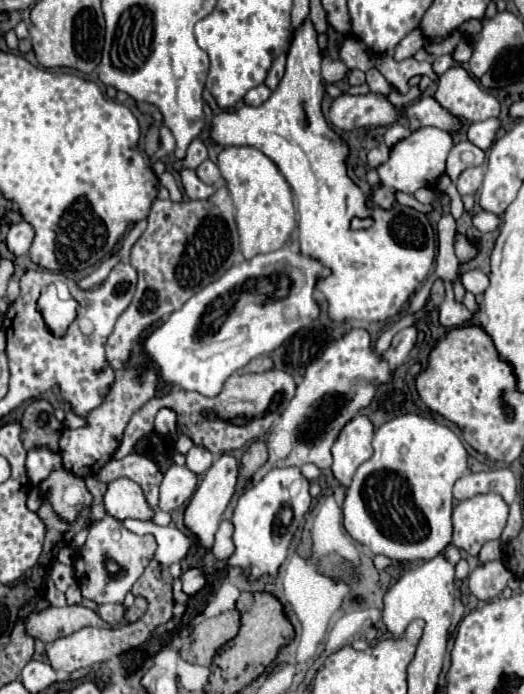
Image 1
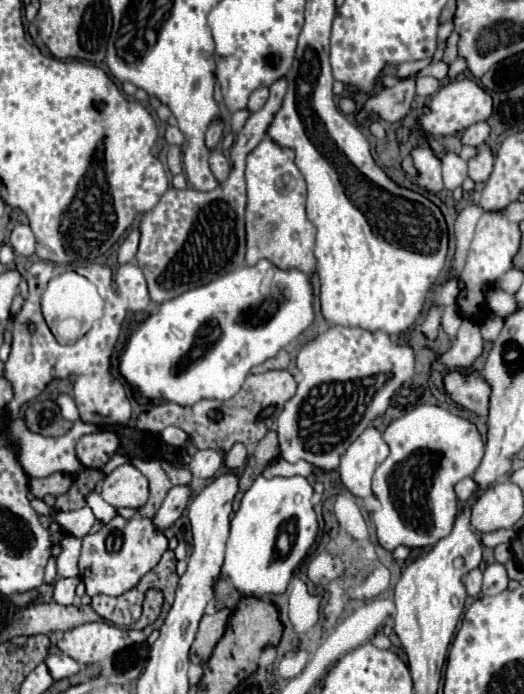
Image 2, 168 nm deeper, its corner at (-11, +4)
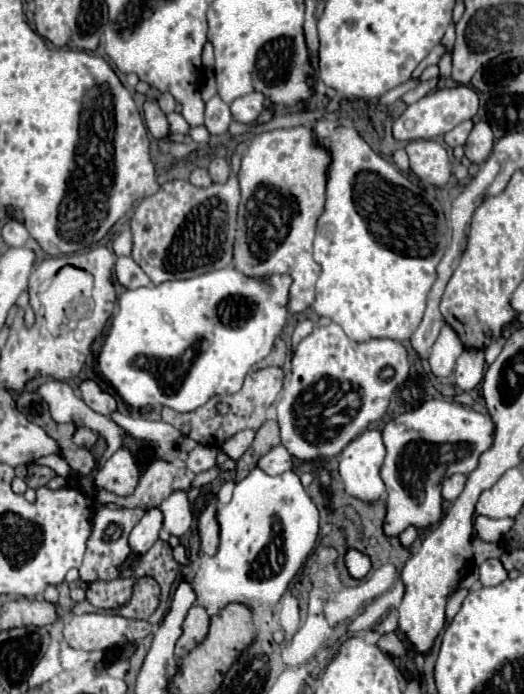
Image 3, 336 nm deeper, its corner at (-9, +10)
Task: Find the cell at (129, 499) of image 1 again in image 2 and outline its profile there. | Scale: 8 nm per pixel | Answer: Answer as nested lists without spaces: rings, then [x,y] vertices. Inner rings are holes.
[[[130,462],[102,478],[100,496],[114,508],[140,508],[148,500],[148,480]]]

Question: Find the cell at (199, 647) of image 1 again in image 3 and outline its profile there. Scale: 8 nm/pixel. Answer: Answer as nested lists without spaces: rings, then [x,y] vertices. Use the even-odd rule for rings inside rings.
[[[192,606],[190,612],[188,612],[188,616],[186,616],[186,622],[182,626],[184,634],[178,640],[178,644],[176,644],[176,656],[182,658],[190,650],[194,650],[206,638],[208,628],[210,628],[210,616],[208,616],[206,608]]]

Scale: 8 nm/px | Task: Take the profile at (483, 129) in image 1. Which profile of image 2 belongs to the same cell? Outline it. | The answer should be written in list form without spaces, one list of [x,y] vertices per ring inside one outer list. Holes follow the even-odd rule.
[[[476,122],[472,126],[468,126],[462,134],[462,144],[466,146],[480,146],[488,140],[490,136],[490,126],[486,122]]]

